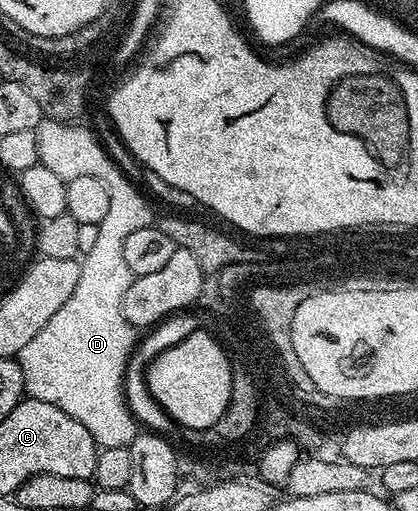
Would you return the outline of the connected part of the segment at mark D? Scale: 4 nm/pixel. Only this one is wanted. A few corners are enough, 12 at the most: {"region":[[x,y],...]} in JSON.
{"region":[[42,119],[40,163],[111,198],[75,294],[23,346],[30,400],[129,447],[123,256],[155,215],[85,128]]}

